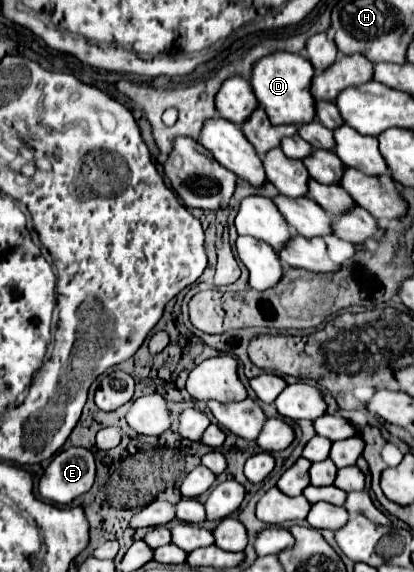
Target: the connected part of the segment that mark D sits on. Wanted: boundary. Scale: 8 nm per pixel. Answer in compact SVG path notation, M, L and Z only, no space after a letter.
M285 50L271 52L253 64L249 84L259 104L265 108L271 124L305 124L315 118L315 100L309 92L313 74L315 70L305 56Z

